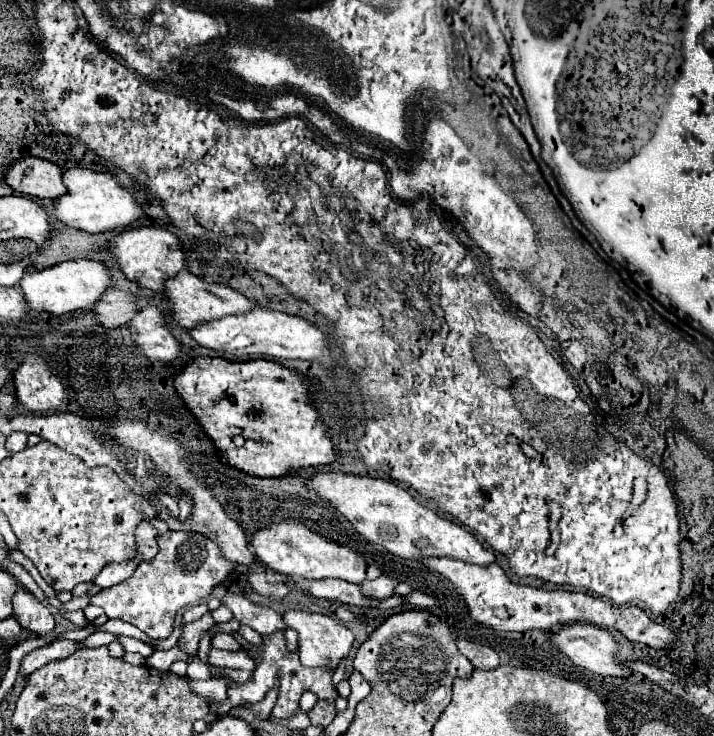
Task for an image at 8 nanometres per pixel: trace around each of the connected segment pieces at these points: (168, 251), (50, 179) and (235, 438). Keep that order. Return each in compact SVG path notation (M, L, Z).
M139 227L139 229L127 229L121 235L115 235L109 239L107 249L111 251L113 259L117 261L119 269L125 273L125 277L139 287L147 287L153 291L161 291L165 285L165 277L173 277L185 267L185 253L179 249L179 241L175 235L171 235L167 229L161 227Z
M25 157L9 167L9 171L5 173L5 183L21 195L57 199L65 191L61 175L63 169L53 165L51 161L39 157Z
M197 357L191 359L175 377L175 389L201 425L205 437L213 441L217 459L223 465L235 467L253 477L281 477L303 467L327 465L337 457L327 427L317 419L317 411L305 403L309 399L309 381L293 369L265 359L237 363L223 357Z

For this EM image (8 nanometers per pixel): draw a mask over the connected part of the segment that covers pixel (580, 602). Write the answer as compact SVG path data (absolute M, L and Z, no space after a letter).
M431 557L421 559L421 563L447 577L457 593L465 599L469 615L475 623L491 627L495 631L531 631L531 629L555 629L559 625L567 623L591 623L607 629L615 629L623 633L629 641L645 643L655 649L665 649L675 645L675 633L669 631L663 623L653 621L643 609L639 607L615 607L609 605L593 595L587 593L575 593L575 591L545 591L545 589L533 589L527 585L515 585L507 579L505 571L497 565L471 565L459 559L449 557Z

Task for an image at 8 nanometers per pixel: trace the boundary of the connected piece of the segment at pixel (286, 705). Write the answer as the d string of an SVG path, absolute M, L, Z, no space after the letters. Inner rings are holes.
M273 633L271 637L267 635L265 641L263 641L263 647L259 647L257 651L259 651L261 657L253 657L255 663L257 663L257 667L253 671L253 681L243 683L243 685L235 683L233 687L227 689L227 699L231 699L233 707L241 705L243 701L261 701L265 697L265 693L275 685L277 673L281 673L281 687L279 687L277 705L273 707L273 715L275 717L281 717L281 719L291 717L297 711L299 697L305 691L313 691L319 699L335 699L337 697L337 691L333 689L333 683L331 683L331 673L329 671L321 671L321 669L307 669L307 667L303 667L301 661L299 661L299 655L287 651L283 633Z

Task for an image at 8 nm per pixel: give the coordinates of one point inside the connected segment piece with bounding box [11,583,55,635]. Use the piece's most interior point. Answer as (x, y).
(31, 614)

